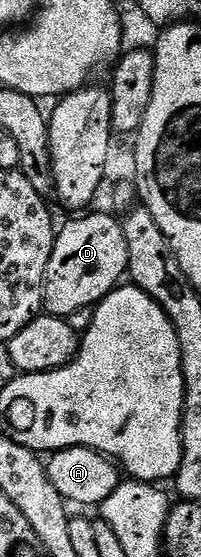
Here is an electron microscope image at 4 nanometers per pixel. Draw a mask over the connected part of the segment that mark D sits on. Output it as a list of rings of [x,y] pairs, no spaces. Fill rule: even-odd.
[[[92,213],[72,217],[65,227],[61,226],[57,230],[54,253],[50,253],[50,265],[46,269],[44,282],[44,311],[49,315],[67,317],[78,313],[78,309],[95,308],[97,303],[101,303],[110,292],[121,286],[122,280],[127,276],[128,242],[123,222],[112,215],[88,214]]]

